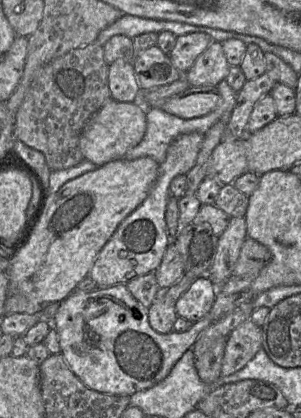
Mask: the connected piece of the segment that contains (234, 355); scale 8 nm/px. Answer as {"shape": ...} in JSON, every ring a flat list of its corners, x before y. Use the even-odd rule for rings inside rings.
{"shape":[[251,320,239,325,227,338,221,376,227,377,246,366,262,348,262,327]]}

